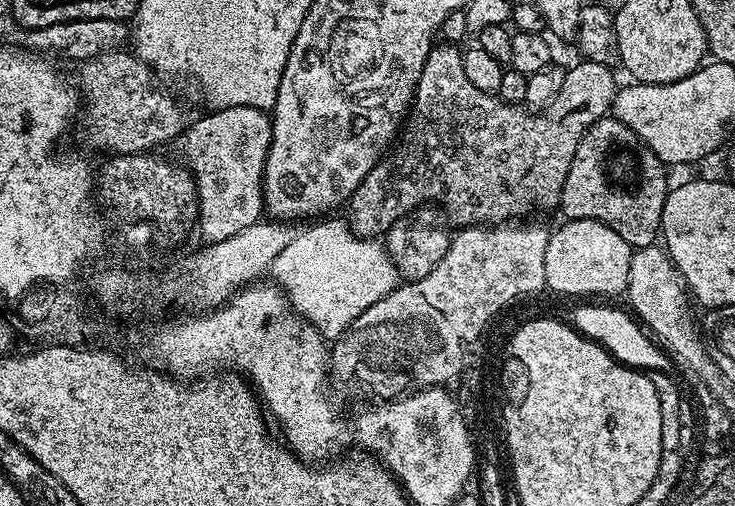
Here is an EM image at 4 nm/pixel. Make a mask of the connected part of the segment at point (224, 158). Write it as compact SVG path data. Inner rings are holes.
M254 106L217 108L207 114L209 116L204 116L193 124L191 121L185 127L184 133L174 141L174 149L176 148L175 155L182 161L183 167L192 173L196 183L196 195L200 197L198 229L205 236L204 240L212 244L223 242L248 226L254 226L265 215L264 167L272 141L272 117L265 109Z

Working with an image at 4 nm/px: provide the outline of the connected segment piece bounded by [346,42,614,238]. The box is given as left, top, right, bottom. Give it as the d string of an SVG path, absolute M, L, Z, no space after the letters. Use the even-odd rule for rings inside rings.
M440 42L430 50L398 143L348 201L346 223L357 236L383 237L394 221L425 206L439 206L456 226L512 222L535 208L559 209L562 186L585 128L609 115L608 84L614 74L581 59L565 71L562 94L546 110L550 128L536 124L534 138L542 140L532 144L532 114L474 86L463 69L464 52L456 48L455 43Z

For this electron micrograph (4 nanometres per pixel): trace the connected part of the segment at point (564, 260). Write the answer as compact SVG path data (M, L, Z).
M570 220L561 223L561 228L557 232L553 231L548 238L546 246L546 285L549 289L553 288L556 292L561 292L564 296L586 296L582 298L596 298L592 296L612 296L615 292L620 294L627 293L628 279L630 278L630 258L634 249L626 242L626 238L622 238L622 234L618 234L618 230L610 230L610 226L606 226L597 220Z

